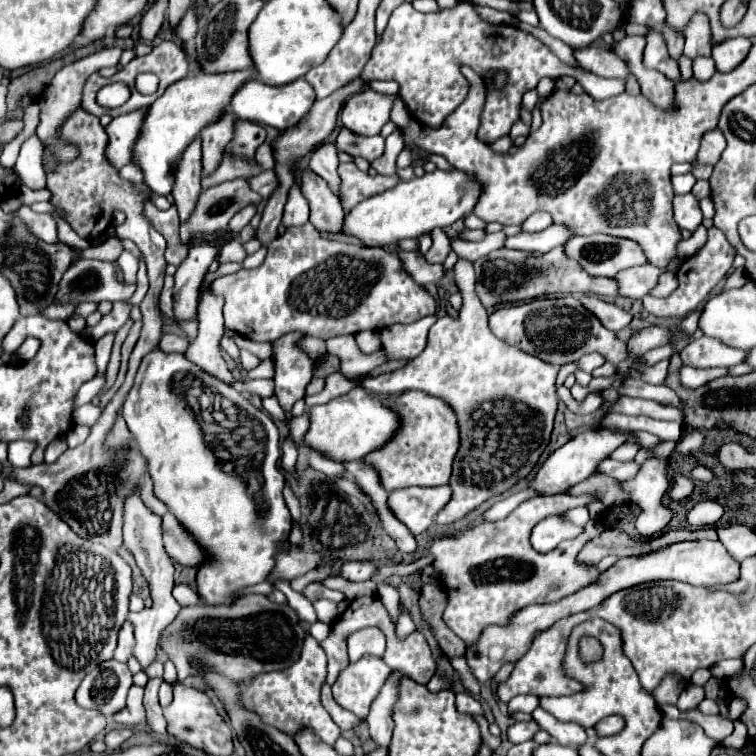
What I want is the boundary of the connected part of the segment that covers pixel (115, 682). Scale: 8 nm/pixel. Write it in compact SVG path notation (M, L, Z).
M108 660L92 670L76 690L76 702L82 708L100 710L112 718L126 706L126 694L132 686L132 674L126 664Z

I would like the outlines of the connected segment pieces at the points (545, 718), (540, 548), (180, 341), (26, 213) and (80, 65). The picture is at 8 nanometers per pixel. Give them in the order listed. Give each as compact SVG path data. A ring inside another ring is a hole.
M536 708L532 712L532 718L538 722L538 726L542 730L546 730L552 738L556 738L558 744L568 744L568 746L578 748L580 744L586 742L584 728L574 724L574 722L560 722L560 720L556 720L552 714L548 714L542 708Z
M550 516L544 522L538 522L534 526L532 536L530 536L530 544L536 552L544 554L544 552L554 550L562 540L578 538L582 532L584 532L584 528L562 520L562 516Z
M164 334L160 338L158 348L164 352L186 352L188 340L184 336L178 336L178 334Z
M22 206L16 216L24 218L24 222L28 224L28 228L32 230L32 234L36 234L38 238L42 238L44 242L60 242L56 236L56 224L52 220L50 214L36 214L32 212L28 206Z
M112 46L112 48L104 48L104 50L94 52L94 54L82 58L82 60L78 60L78 62L72 62L72 64L64 66L64 68L54 76L54 80L52 80L52 84L46 88L46 92L40 96L40 100L38 100L38 106L40 106L40 124L38 124L36 134L38 134L38 138L40 138L46 146L52 148L52 152L54 152L54 156L56 156L58 160L70 162L70 160L74 160L74 158L78 156L78 150L76 150L72 144L64 144L64 142L60 142L60 140L56 138L56 132L58 132L58 126L64 122L64 118L80 104L82 86L84 86L86 78L88 78L92 72L98 72L102 66L116 66L118 60L120 60L120 54L122 54L122 48Z

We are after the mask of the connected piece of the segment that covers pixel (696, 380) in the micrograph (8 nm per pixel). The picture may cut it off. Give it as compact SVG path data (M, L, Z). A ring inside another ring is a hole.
M682 366L678 370L680 374L680 382L682 386L686 388L696 388L696 386L704 386L706 382L718 378L718 376L724 376L728 374L726 368L708 368L708 370L698 370L698 368L688 368L688 366Z

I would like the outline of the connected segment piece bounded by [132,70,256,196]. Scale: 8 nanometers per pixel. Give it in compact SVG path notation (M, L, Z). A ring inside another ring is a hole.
M254 70L244 72L226 72L226 74L196 74L184 80L174 82L168 90L146 108L146 116L140 128L140 138L132 150L132 162L142 170L144 184L152 188L152 192L166 196L172 192L172 178L176 162L184 152L184 146L200 134L204 126L214 122L220 112L228 106L234 92L246 82L256 78Z

